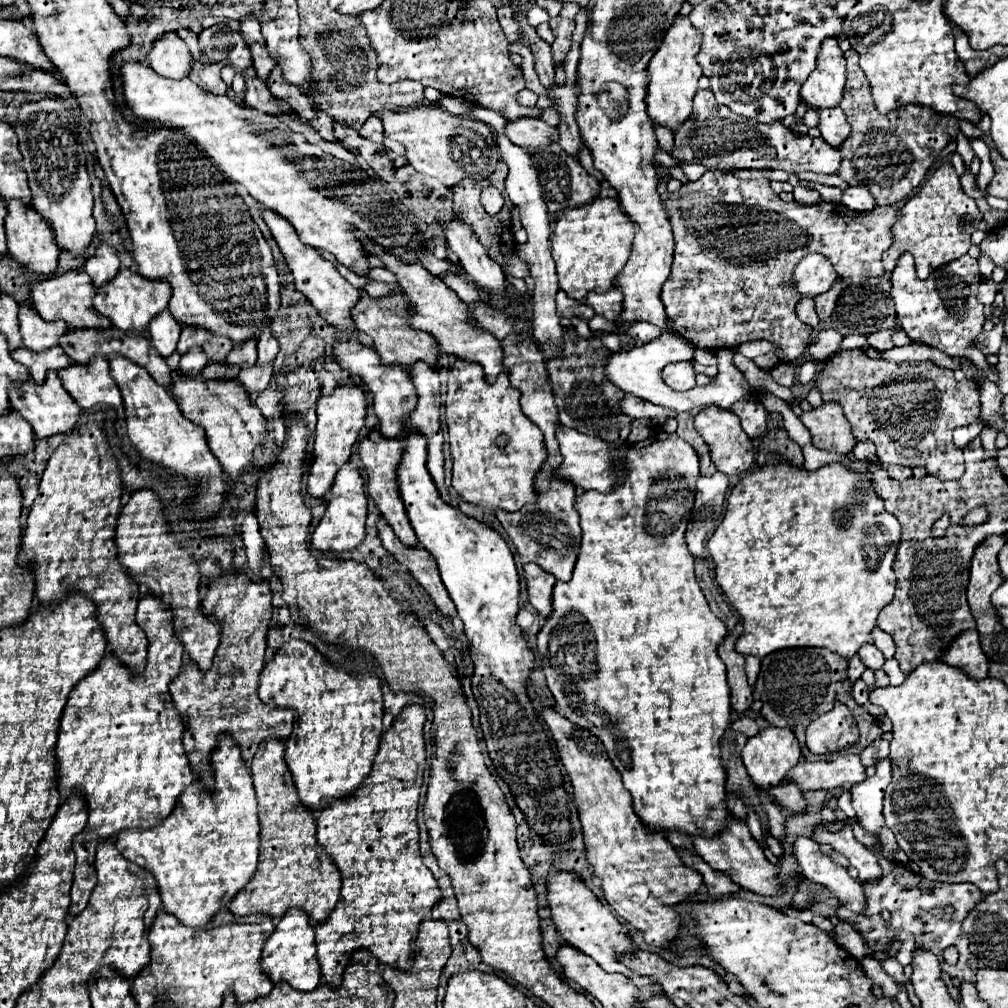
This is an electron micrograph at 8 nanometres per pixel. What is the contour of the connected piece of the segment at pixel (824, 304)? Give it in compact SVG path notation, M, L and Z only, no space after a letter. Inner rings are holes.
M838 280L828 292L824 292L824 294L820 294L820 296L814 298L814 302L816 302L816 314L818 314L818 318L822 322L828 320L830 314L834 312L834 306L836 306L836 300L838 300L838 296L842 292L842 286L844 286L844 282Z

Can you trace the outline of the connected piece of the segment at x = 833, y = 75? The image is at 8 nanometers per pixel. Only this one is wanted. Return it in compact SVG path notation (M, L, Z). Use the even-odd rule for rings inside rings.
M826 40L820 50L820 60L812 76L802 84L802 100L808 108L834 108L844 96L846 84L846 60L838 46L838 40Z

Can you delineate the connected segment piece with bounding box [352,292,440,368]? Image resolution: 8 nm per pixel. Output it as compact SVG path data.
M362 292L360 302L356 308L352 308L352 320L358 326L358 330L366 332L368 336L374 338L374 348L378 356L384 360L384 364L392 366L404 366L410 368L416 362L426 362L430 368L438 368L438 342L432 334L426 334L422 330L416 330L408 324L408 312L412 310L408 296L404 294L392 294L388 298L370 298L366 292Z

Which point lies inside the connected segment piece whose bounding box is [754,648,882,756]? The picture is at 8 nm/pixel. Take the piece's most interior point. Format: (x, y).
(796, 686)

